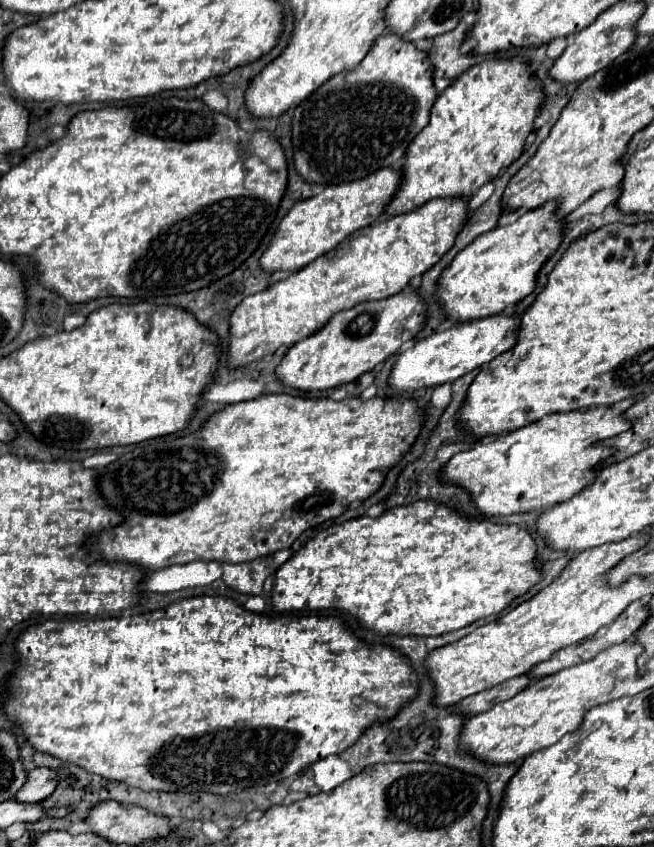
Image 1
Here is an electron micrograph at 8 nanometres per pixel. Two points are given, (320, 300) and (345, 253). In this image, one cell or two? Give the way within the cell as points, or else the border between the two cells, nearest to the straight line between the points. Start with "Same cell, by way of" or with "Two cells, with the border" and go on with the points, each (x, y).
Same cell, by way of (328, 285), (343, 263)

